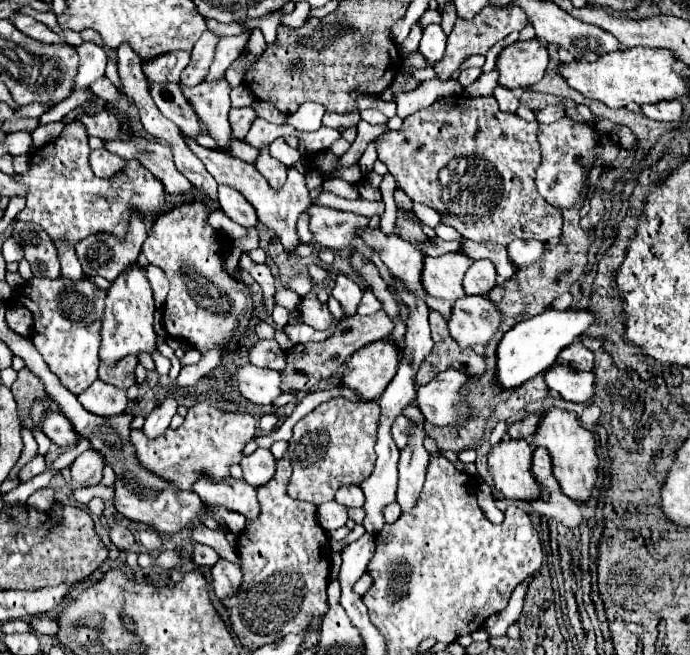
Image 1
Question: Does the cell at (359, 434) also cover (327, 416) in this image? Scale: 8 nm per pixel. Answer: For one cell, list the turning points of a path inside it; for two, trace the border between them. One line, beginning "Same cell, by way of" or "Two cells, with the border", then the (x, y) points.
Same cell, by way of (337, 432)

